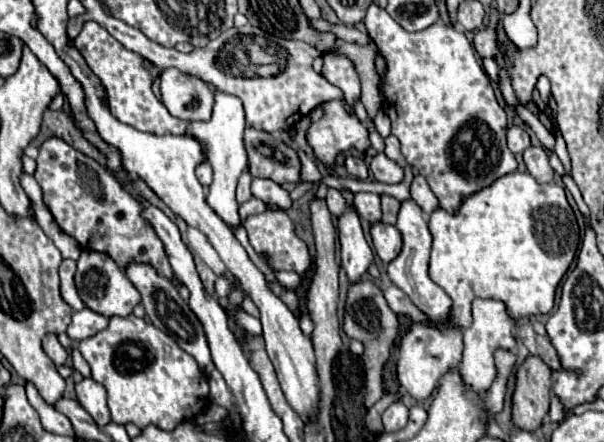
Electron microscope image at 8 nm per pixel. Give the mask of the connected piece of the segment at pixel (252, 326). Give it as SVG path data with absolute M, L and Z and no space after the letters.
M239 311L237 319L239 319L239 323L243 323L243 327L247 329L247 333L249 333L249 335L255 335L255 337L259 337L259 335L263 333L263 329L261 329L261 321L259 321L257 317L253 317L253 315L249 315L249 313L243 313L243 311Z

